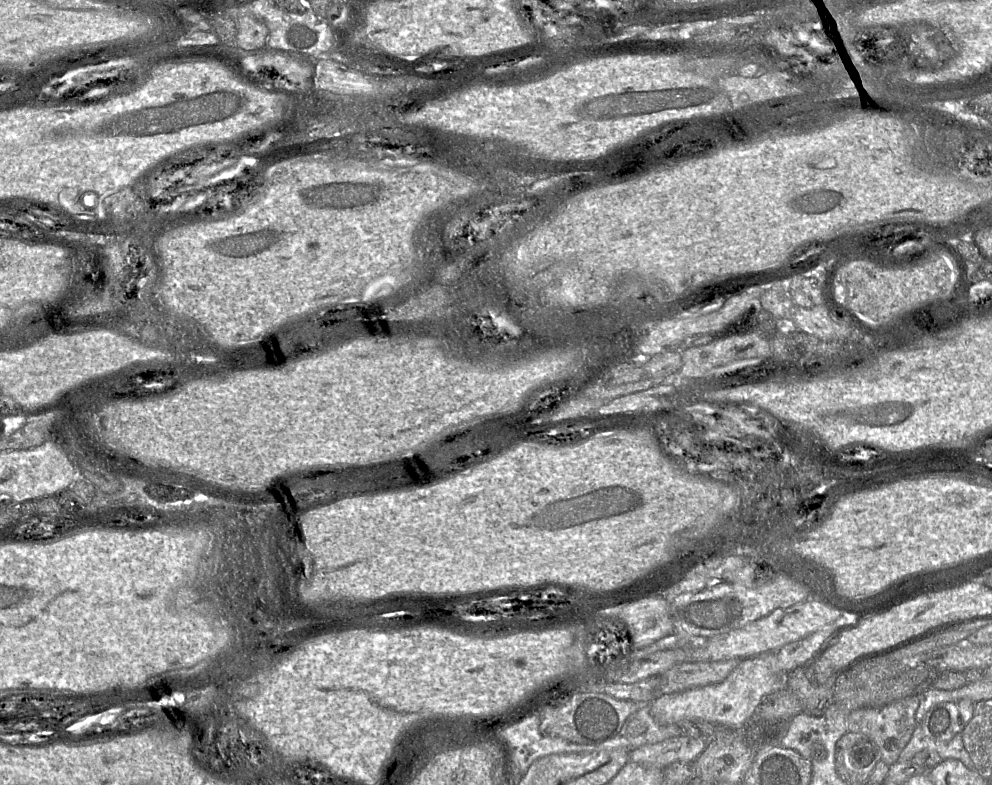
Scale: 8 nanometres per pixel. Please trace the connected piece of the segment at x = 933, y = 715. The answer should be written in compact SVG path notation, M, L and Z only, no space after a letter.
M970 700L946 702L932 707L920 722L930 739L947 742L962 732L972 719L975 703Z

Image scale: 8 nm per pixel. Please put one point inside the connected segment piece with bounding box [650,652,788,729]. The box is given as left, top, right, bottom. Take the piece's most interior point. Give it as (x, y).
(729, 703)

